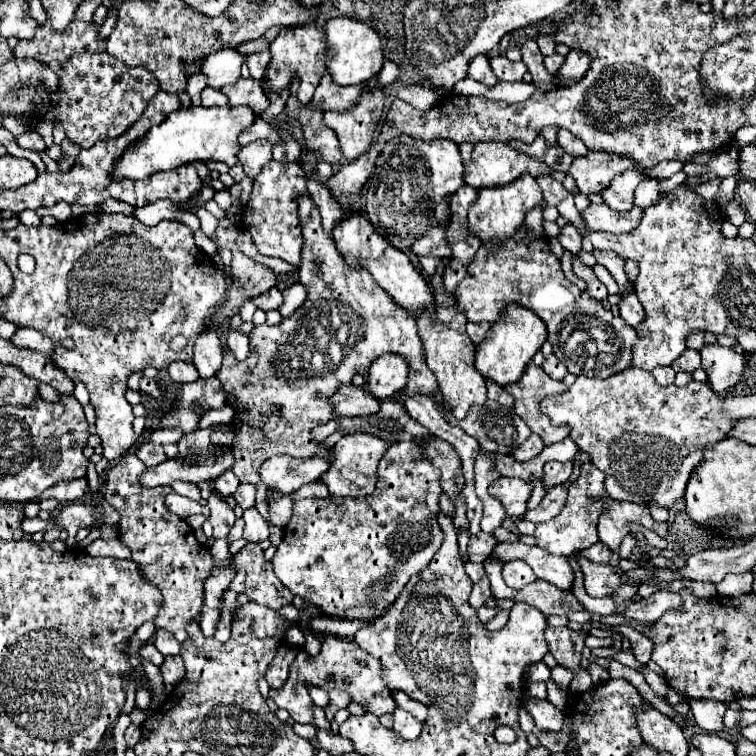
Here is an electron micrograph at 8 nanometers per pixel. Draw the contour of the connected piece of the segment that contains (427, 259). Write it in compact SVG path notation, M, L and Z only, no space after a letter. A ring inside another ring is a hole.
M423 256L423 258L419 258L419 266L421 266L421 270L423 270L427 276L433 276L433 274L435 274L435 268L437 268L439 264L441 264L439 258L433 258L433 256Z

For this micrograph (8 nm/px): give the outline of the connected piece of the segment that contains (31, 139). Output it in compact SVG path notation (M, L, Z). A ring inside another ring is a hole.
M25 132L25 134L21 134L17 138L17 144L19 144L19 148L33 150L37 154L41 154L45 150L45 142L43 142L43 138L37 132Z

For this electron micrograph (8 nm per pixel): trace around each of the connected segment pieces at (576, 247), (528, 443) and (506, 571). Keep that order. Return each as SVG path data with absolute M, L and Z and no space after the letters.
M567 224L567 226L561 230L561 234L559 234L557 240L559 240L561 246L563 246L565 250L569 250L571 254L579 254L579 252L581 252L581 240L583 240L583 236L577 232L575 226Z
M531 434L519 448L515 448L515 450L511 452L511 456L513 456L517 462L527 462L527 460L535 458L541 450L543 450L543 440L541 440L537 434Z
M517 560L517 562L503 564L503 580L511 588L523 588L523 586L535 582L537 578L535 578L533 570L523 560Z

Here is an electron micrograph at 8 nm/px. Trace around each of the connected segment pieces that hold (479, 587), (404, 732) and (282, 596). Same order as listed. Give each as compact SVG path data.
M483 576L479 582L473 584L473 592L471 592L471 598L469 598L469 604L473 608L481 608L483 602L491 596L491 590L489 590L489 580L487 576Z
M397 708L397 710L393 712L393 718L395 718L393 732L399 734L401 738L405 738L405 740L417 738L417 736L421 734L421 730L423 730L423 724L421 724L413 714L409 714L409 712L403 710L403 708Z
M247 544L239 554L233 556L235 568L243 566L247 570L245 578L245 594L267 608L278 611L279 608L291 604L293 594L287 590L273 572L269 560L265 560L259 544Z

